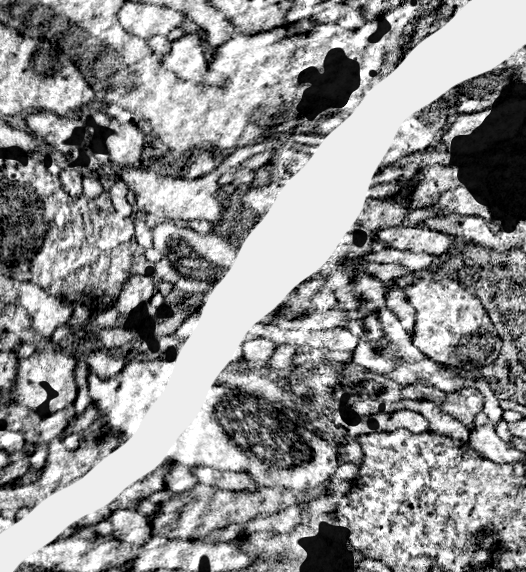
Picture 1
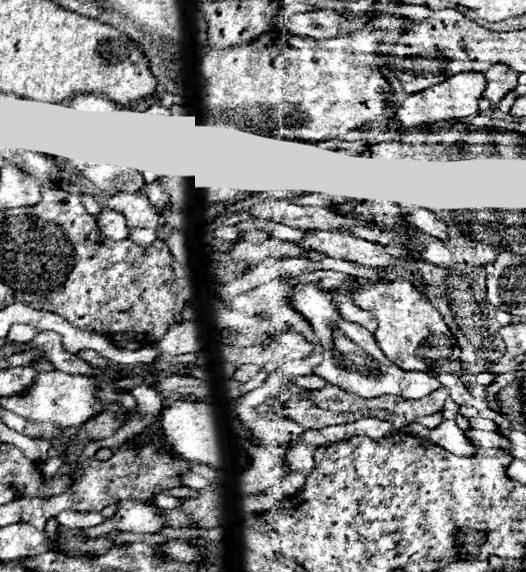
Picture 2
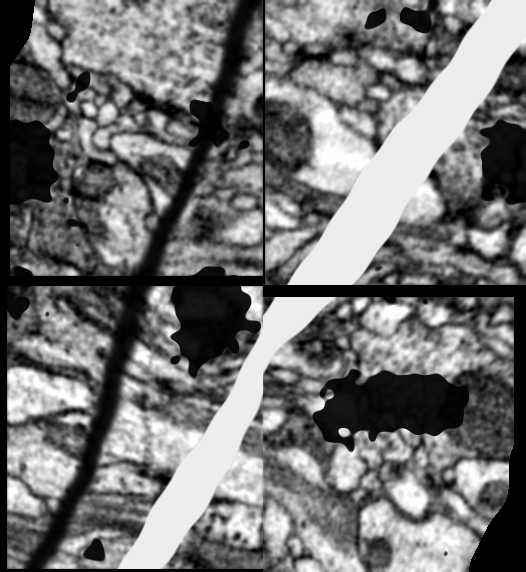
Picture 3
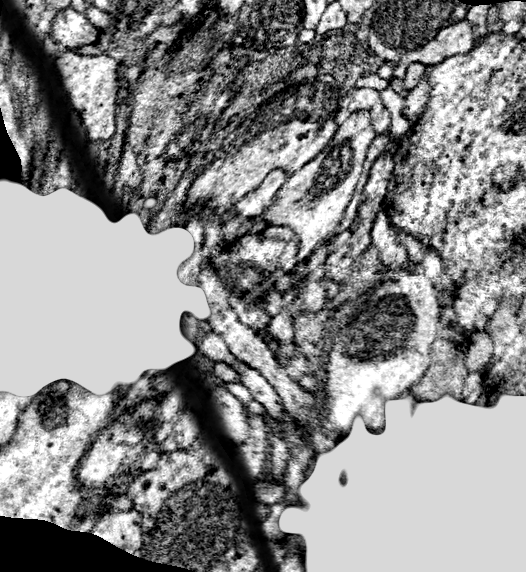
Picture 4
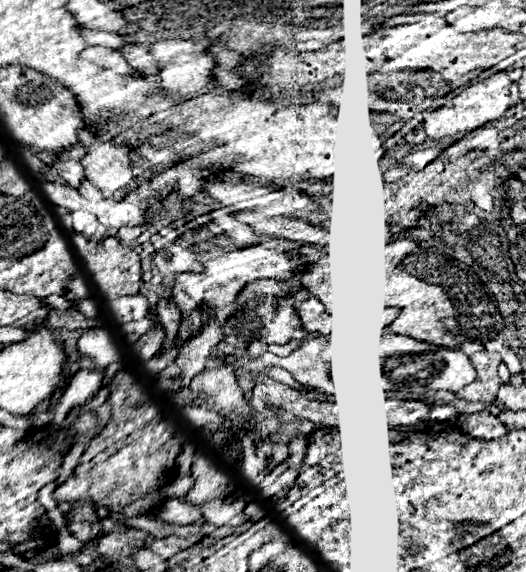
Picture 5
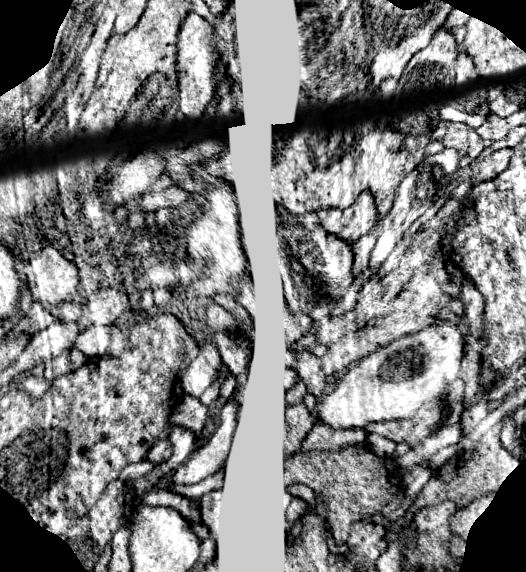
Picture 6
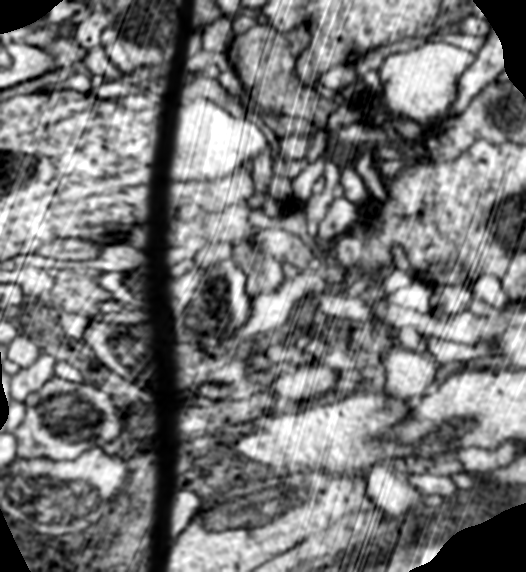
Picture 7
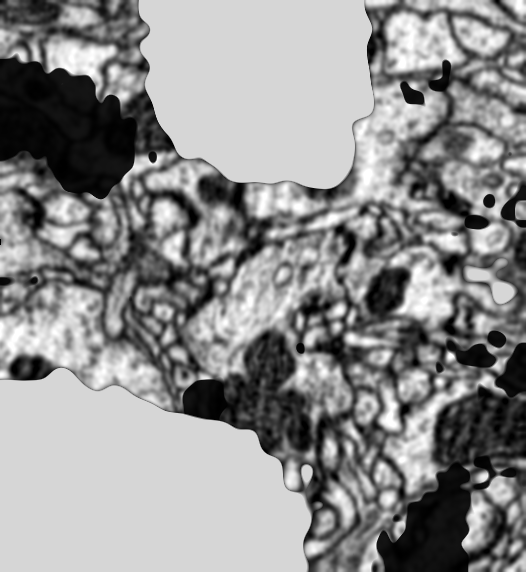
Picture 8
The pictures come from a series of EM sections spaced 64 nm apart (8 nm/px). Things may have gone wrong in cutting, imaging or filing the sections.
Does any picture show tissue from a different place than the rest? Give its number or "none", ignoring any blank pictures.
8

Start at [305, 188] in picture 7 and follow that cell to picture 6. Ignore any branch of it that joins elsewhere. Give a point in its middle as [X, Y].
[205, 462]

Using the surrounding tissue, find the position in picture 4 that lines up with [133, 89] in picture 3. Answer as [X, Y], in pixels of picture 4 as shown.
[419, 122]

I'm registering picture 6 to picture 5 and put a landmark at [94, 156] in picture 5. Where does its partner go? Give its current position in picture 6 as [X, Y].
[39, 282]

